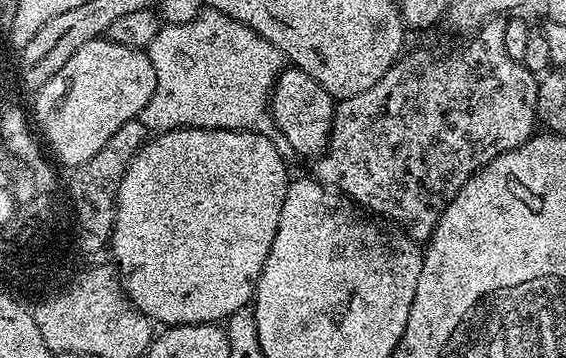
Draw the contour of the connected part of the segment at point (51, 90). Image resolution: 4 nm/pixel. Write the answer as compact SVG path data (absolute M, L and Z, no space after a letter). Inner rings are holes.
M105 36L94 38L45 83L38 115L46 122L46 131L54 138L58 154L66 162L80 165L92 160L108 144L120 124L128 124L128 120L141 115L155 88L156 72L149 53L124 48L124 44L116 44Z

